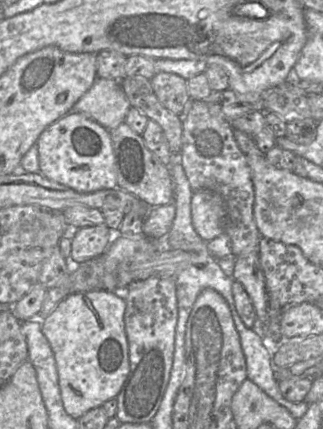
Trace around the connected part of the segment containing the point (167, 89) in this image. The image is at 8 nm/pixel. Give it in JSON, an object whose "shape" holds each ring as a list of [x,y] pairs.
{"shape":[[[159,72],[150,82],[160,103],[175,115],[182,115],[191,100],[187,81],[173,73]]]}

